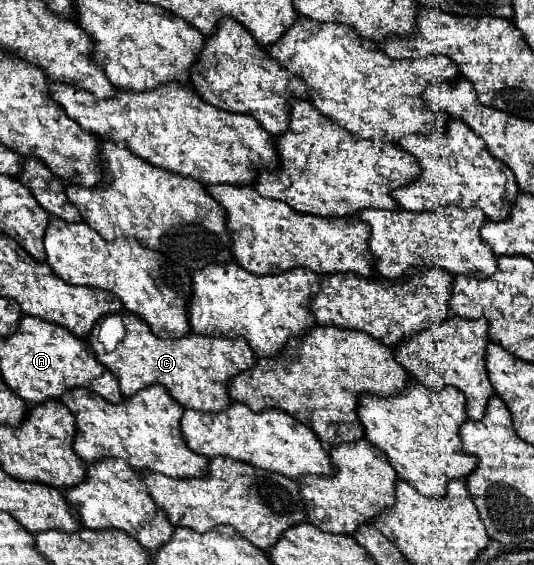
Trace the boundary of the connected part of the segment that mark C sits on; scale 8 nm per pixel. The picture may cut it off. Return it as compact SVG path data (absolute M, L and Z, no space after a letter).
M121 312L125 324L125 340L111 352L107 352L97 340L99 326L93 328L89 342L97 354L97 360L107 366L115 378L119 380L119 388L123 396L133 396L141 388L161 384L167 392L185 408L199 412L219 412L231 406L231 398L227 392L227 384L233 376L253 368L255 354L243 338L213 338L213 336L197 336L189 334L179 340L159 340L149 324L131 312Z

